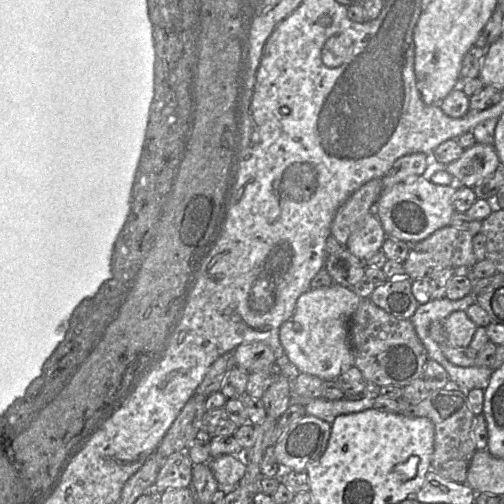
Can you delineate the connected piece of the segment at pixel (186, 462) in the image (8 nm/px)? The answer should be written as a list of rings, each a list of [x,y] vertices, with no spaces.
[[[176,452],[165,460],[154,483],[154,491],[162,494],[168,488],[188,488],[194,464],[187,453]]]

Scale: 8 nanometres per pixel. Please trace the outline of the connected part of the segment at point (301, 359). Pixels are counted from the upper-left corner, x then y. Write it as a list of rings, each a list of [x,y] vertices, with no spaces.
[[[337,283],[325,288],[311,288],[299,296],[293,315],[281,325],[279,331],[281,345],[297,372],[322,380],[335,380],[354,366],[348,332],[351,316],[361,299],[352,288]]]

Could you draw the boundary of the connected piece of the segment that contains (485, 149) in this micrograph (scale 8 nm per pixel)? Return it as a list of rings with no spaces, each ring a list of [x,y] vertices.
[[[477,142],[465,149],[459,159],[447,164],[445,170],[465,186],[473,187],[494,173],[500,162],[494,145]]]

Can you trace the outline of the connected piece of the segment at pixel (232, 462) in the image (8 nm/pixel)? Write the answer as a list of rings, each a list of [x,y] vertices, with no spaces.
[[[222,455],[207,463],[218,483],[218,490],[229,493],[245,476],[247,471],[243,456]]]

